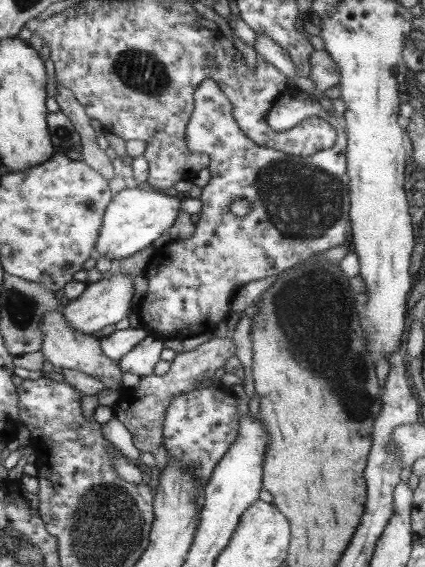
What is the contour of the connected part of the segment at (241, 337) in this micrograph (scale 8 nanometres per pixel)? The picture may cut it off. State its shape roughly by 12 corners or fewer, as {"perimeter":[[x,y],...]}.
{"perimeter":[[240,317],[230,334],[245,370],[243,388],[249,399],[253,381],[252,319]]}

